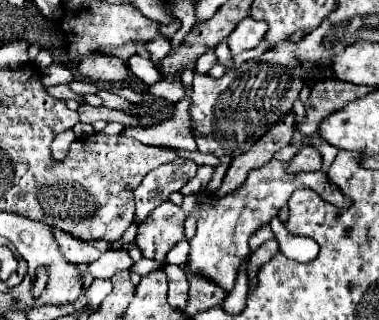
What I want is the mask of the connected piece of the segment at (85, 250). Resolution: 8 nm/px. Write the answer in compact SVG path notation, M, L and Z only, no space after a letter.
M52 227L52 235L60 247L60 253L66 257L70 263L94 263L96 259L102 257L104 251L110 249L110 243L106 241L82 241L68 231L62 231L58 227Z

